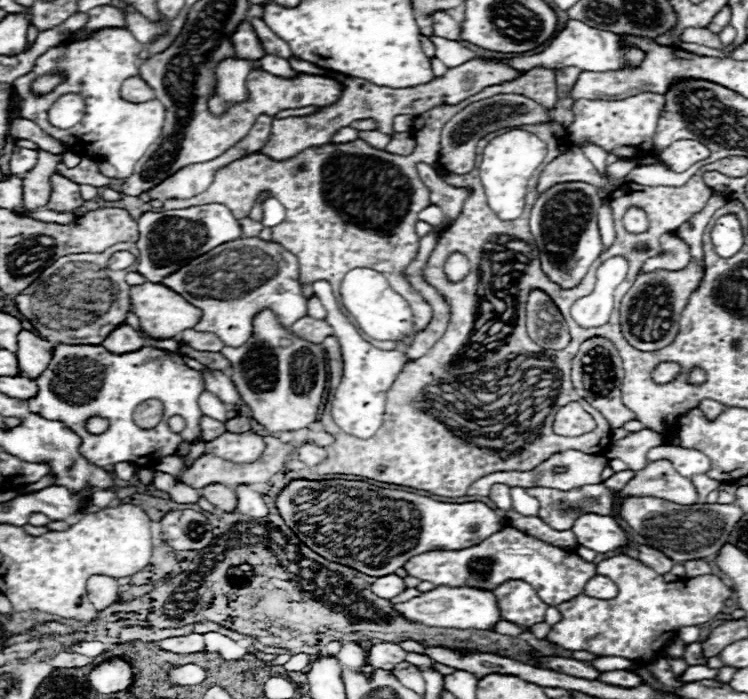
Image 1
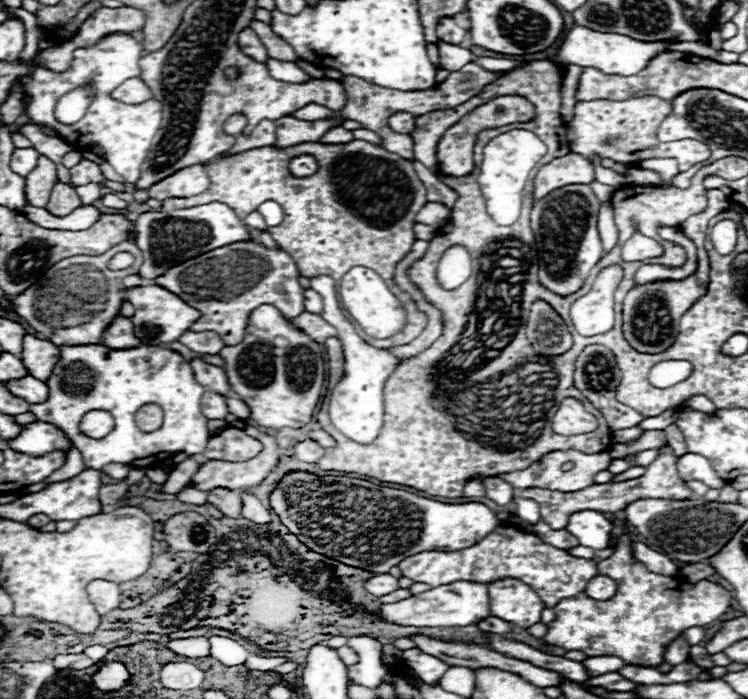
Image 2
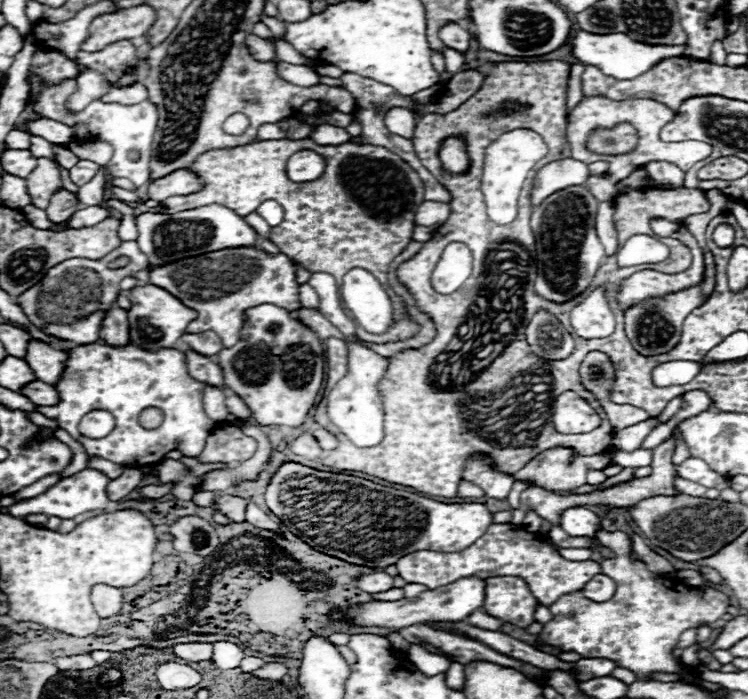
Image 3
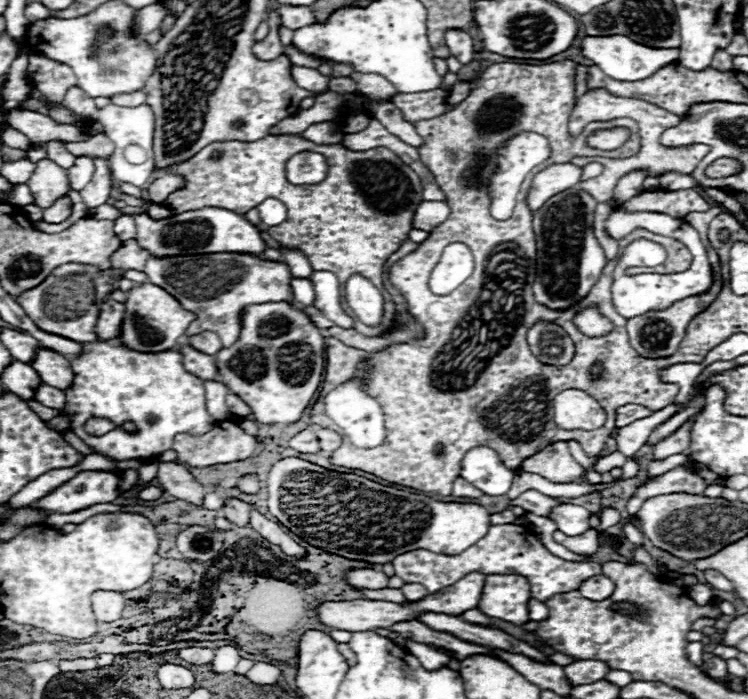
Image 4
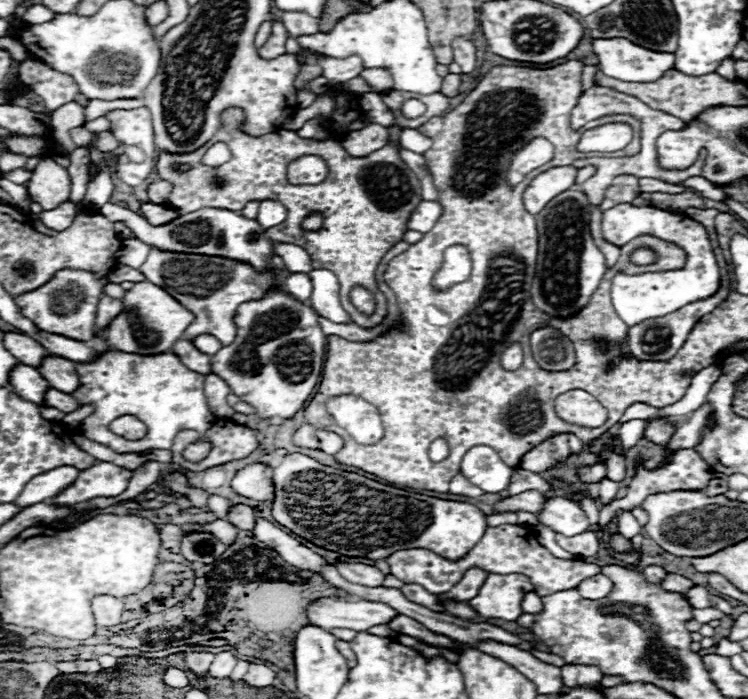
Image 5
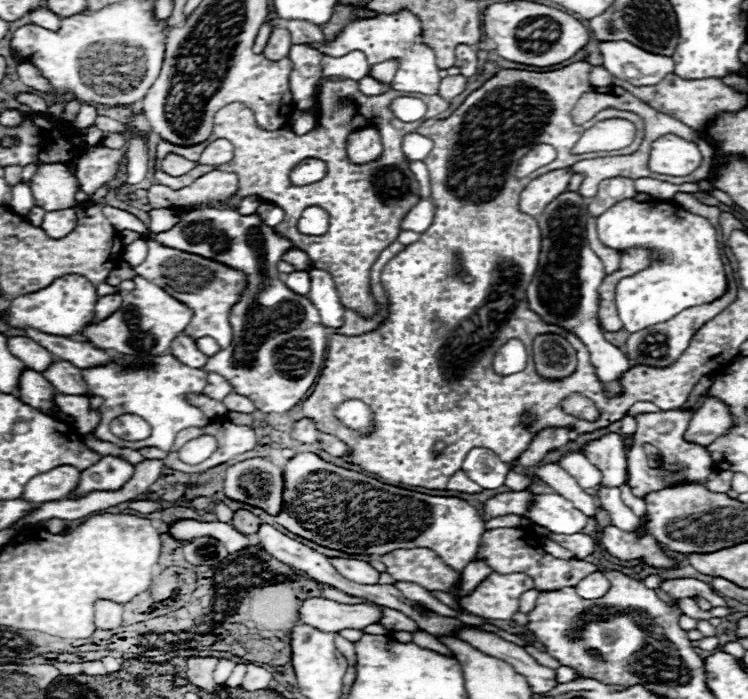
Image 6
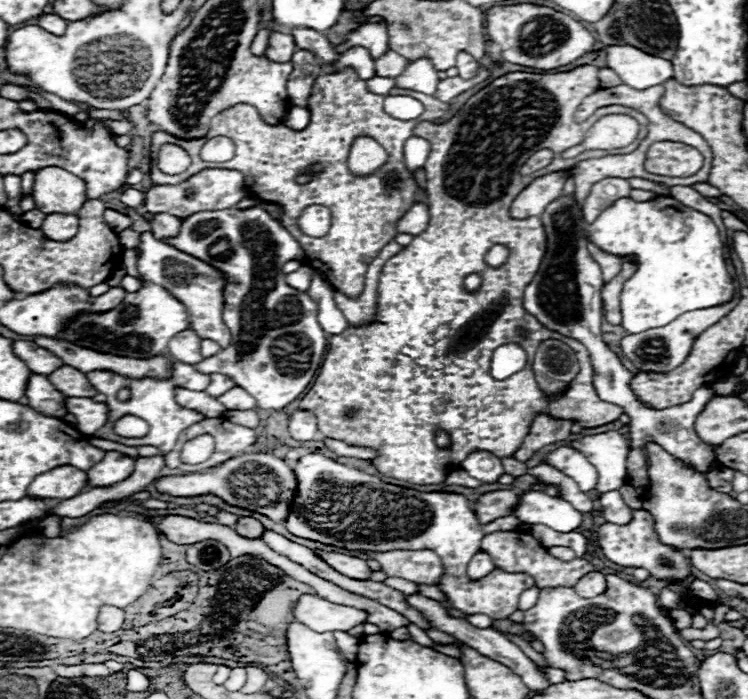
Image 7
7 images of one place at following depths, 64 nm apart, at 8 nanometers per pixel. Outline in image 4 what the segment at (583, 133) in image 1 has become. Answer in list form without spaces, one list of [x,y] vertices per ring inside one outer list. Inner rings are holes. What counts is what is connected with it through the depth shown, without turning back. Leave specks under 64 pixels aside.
[[[594,90],[594,92],[586,92],[572,108],[572,114],[570,114],[570,126],[568,126],[568,132],[572,136],[578,136],[582,134],[584,126],[590,124],[590,122],[602,122],[602,120],[614,120],[614,118],[632,118],[634,122],[638,122],[640,126],[640,152],[630,156],[630,158],[598,158],[598,156],[574,156],[572,162],[578,164],[578,166],[586,166],[588,162],[594,162],[594,160],[600,160],[604,164],[604,174],[596,176],[596,178],[590,178],[590,180],[584,180],[580,182],[578,186],[582,190],[586,190],[596,202],[608,202],[612,198],[612,192],[614,192],[614,186],[616,182],[628,174],[628,172],[646,172],[650,176],[656,176],[664,170],[676,170],[676,172],[682,172],[682,174],[690,174],[696,164],[704,158],[704,156],[678,156],[680,150],[678,148],[664,148],[660,144],[660,134],[664,128],[670,128],[670,126],[676,126],[680,122],[678,116],[674,116],[672,112],[660,108],[660,106],[654,106],[650,102],[644,102],[644,100],[638,100],[638,98],[616,98],[612,94],[608,94],[606,90]]]

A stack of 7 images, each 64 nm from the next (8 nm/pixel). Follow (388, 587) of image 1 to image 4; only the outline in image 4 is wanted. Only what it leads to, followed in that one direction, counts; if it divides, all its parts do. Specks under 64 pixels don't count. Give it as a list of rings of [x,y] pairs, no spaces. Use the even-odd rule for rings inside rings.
[[[350,570],[348,572],[348,582],[356,588],[364,588],[364,590],[380,590],[388,586],[388,576],[384,572],[376,572],[376,570]]]

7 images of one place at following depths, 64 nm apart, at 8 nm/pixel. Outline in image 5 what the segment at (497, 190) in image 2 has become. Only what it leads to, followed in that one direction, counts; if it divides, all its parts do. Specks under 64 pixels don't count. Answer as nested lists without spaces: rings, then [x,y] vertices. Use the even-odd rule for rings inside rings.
[[[546,138],[528,140],[520,150],[516,150],[512,154],[512,160],[510,160],[510,166],[506,172],[508,186],[520,184],[528,172],[550,162],[552,156],[554,156],[554,148]]]

